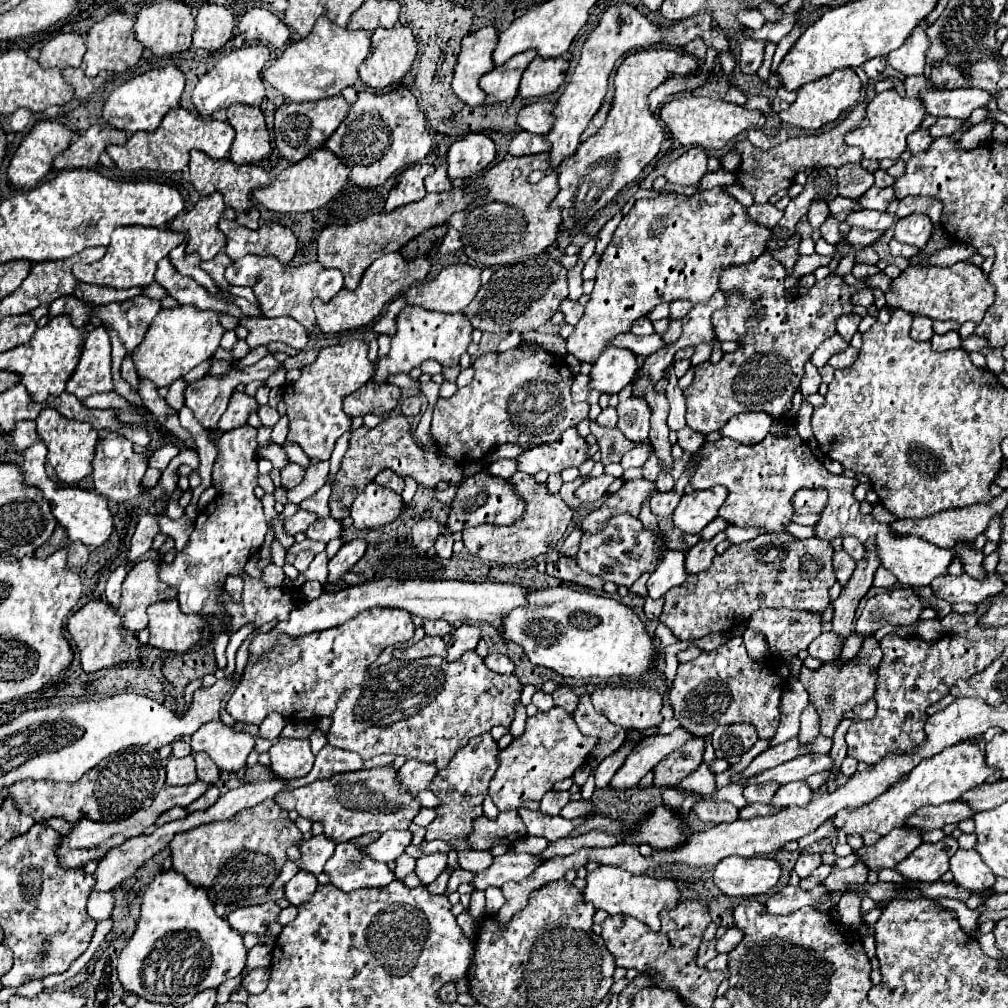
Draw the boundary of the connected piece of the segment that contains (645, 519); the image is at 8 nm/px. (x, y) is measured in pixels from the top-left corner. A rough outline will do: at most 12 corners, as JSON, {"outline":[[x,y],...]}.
{"outline":[[645,500],[638,518],[645,529],[660,532],[657,517]]}

